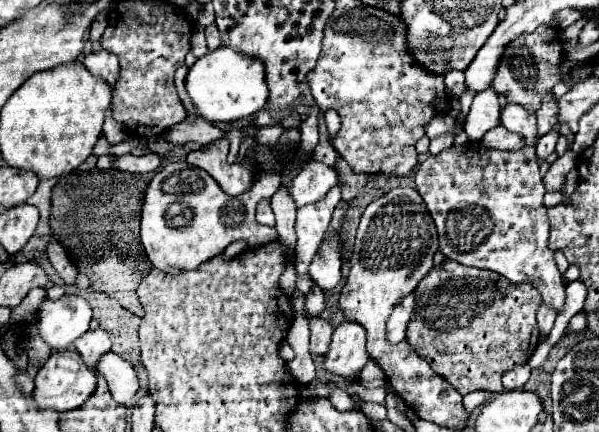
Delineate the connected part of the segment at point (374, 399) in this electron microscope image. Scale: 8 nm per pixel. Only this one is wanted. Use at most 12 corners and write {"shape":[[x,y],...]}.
{"shape":[[354,381],[354,389],[362,401],[386,405],[386,389],[368,391]]}

